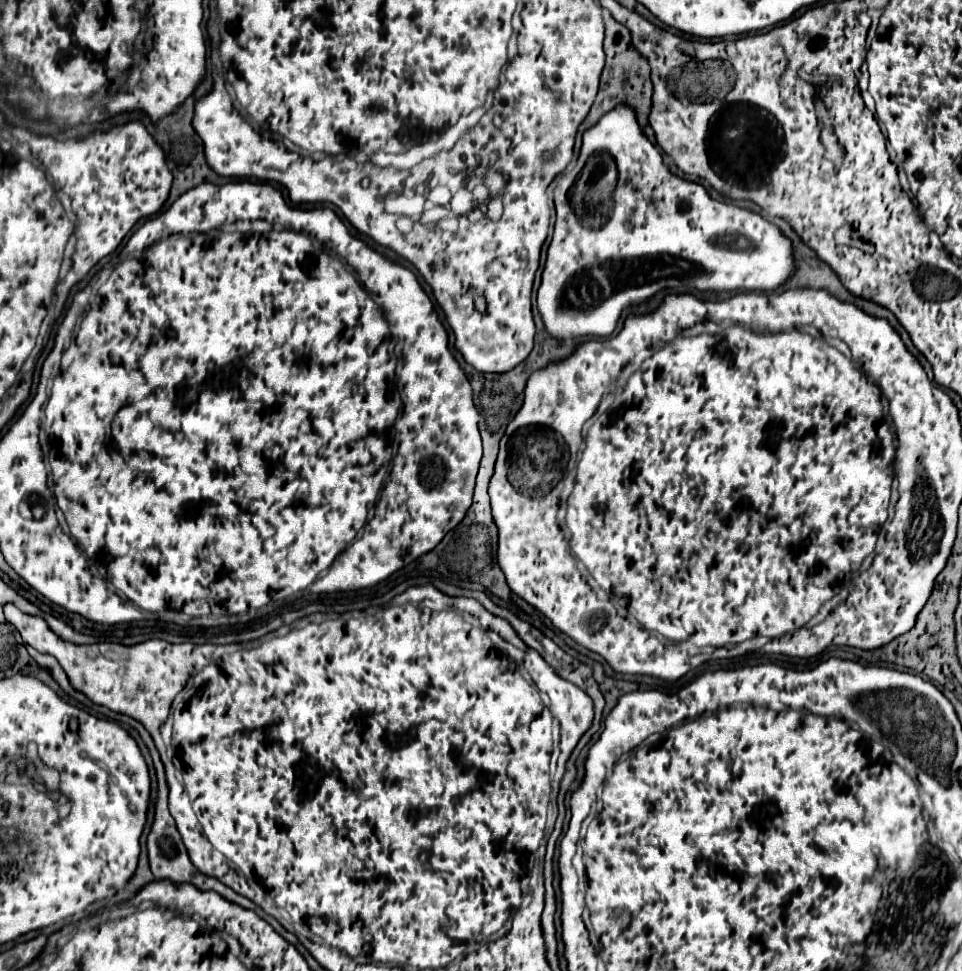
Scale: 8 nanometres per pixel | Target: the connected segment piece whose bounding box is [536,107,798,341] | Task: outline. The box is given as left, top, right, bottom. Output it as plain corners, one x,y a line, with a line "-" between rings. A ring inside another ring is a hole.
616,107
616,111
610,111
608,115
604,115
604,119
600,119
600,123
596,123
596,127
590,127
584,137
582,137
582,151
580,151
580,157
578,157
578,163
574,167
574,171
568,171
566,175
562,175
556,183
556,189
554,189
554,205
556,205
556,223
554,223
554,237
550,241
550,249
548,249
548,257
546,257
546,267
544,267
544,273
542,273
542,285
538,289
538,311
540,311
540,317
546,325
546,331
550,333
552,339
556,341
572,341
576,337
586,337
590,333
594,333
594,337
610,337
618,325
618,319
622,315
622,311
630,305
640,305
640,303
648,303
658,291
666,289
666,287
694,287
698,291
712,291
712,293
730,293
730,291
776,291
778,287
782,287
788,279
792,279
792,275
796,273
796,257
794,257
794,247
792,247
792,241
780,231
778,225
774,225
772,221
764,219
762,215
758,215
756,211
752,209
746,209
746,207
738,207
734,203
724,203
724,201
716,201
712,199
706,189
700,185
700,183
694,183
694,181
686,181
678,175
674,175
662,161
662,155
660,151
648,141
648,137
644,135
644,131
640,131
640,123
636,123
636,111
632,111
630,107
-
598,131
608,131
604,133
604,143
600,145
600,133
-
596,151
608,151
614,155
616,159
616,167
620,171
620,179
618,179
618,185
616,185
616,191
614,191
614,207
612,207
612,215
608,217
608,223
604,223
604,227
596,229
596,231
588,231
590,223
588,221
582,221
576,219
576,213
572,211
572,205
568,203
570,199
570,187
576,179
576,175
582,171
586,159
596,153

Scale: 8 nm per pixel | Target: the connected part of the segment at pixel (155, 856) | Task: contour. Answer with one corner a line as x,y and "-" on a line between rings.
153,820
150,833
147,836
148,860
154,879
172,879
174,883
184,883
184,881
188,881
188,883
196,885
198,889
214,889
214,891
220,893
224,899
228,899
228,901
232,901
232,903
238,903
240,907
246,907
246,909
252,909
252,911
260,913
260,911
258,911
258,905
254,905
250,899
238,895
238,893
232,891
230,887
224,887
224,883
220,883
218,879
212,879
212,877
208,877
208,875
196,871
196,867
192,867
192,861
190,861
190,857
188,857
188,853
186,853
186,849
184,849
181,836
178,835
178,833
174,833
174,831
178,831
177,827
173,829
171,839
174,843
177,843
178,853
176,853
176,857
168,859
162,851
158,849
158,841
160,841
160,837
164,835
165,829
166,827
164,827
164,825
158,827

